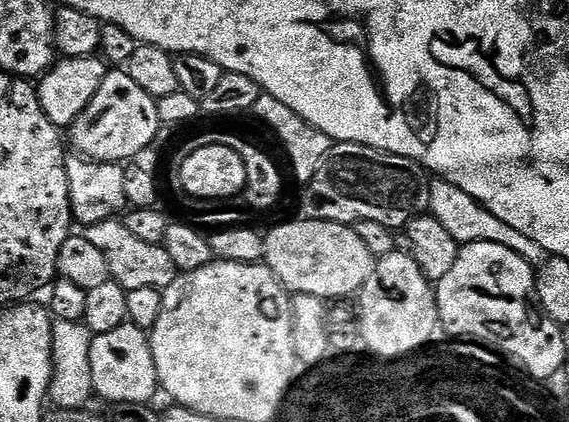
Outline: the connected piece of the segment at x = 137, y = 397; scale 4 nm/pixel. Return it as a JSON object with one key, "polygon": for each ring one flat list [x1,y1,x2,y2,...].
{"polygon":[[123,323,110,333,93,335,90,345,90,377,97,396,108,399,109,404,149,404,158,394,160,378,154,365,154,353,149,332,138,329,132,323]]}

